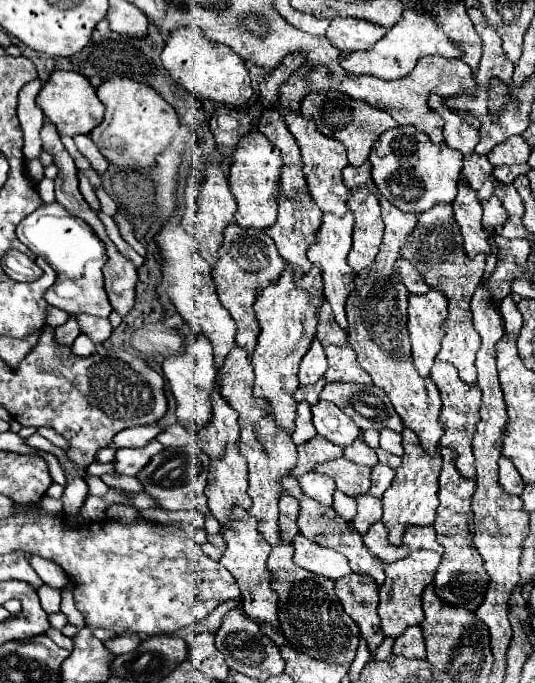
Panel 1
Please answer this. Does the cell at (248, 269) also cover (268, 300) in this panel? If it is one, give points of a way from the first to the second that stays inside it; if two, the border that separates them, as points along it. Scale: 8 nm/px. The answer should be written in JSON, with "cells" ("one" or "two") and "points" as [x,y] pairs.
{"cells":"two","points":[[252,362],[257,339],[260,335],[260,327],[254,304],[263,289],[278,282],[281,275],[285,272],[286,266]]}

